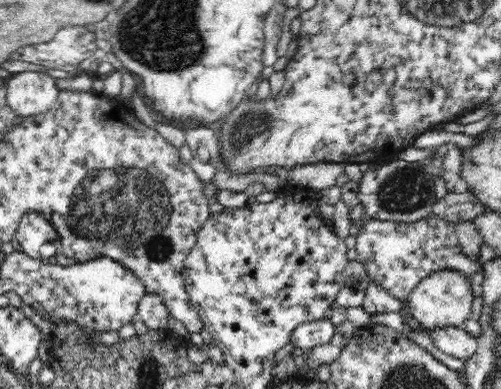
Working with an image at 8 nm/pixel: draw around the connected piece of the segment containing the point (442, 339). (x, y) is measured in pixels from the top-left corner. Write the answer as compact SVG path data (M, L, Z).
M442 327L429 331L429 335L438 349L458 359L469 360L476 353L477 337L470 335L463 327Z

